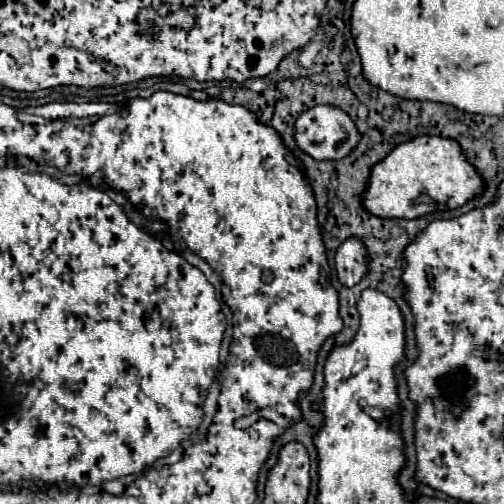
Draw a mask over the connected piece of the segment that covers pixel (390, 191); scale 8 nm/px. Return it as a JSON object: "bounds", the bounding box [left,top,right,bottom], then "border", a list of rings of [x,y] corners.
{"bounds":[363,135,483,219],"border":[[[423,135],[397,145],[383,161],[371,167],[369,185],[363,191],[363,207],[375,217],[415,219],[433,213],[437,205],[439,209],[457,209],[481,191],[483,181],[463,157],[457,141]]]}

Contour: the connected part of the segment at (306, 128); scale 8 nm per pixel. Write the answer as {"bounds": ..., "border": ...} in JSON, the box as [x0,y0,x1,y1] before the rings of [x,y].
{"bounds":[295,105,361,161],"border":[[[317,105],[313,109],[307,109],[295,121],[297,147],[317,161],[343,159],[359,143],[359,139],[361,139],[361,135],[355,129],[355,123],[351,121],[351,117],[345,111],[331,107],[331,105]]]}

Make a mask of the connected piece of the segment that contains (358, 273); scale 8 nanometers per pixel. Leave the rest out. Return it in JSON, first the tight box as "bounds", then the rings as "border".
{"bounds":[335,237,367,287],"border":[[[357,237],[347,239],[335,253],[335,269],[339,283],[345,287],[357,285],[367,273],[367,257],[365,247]]]}

